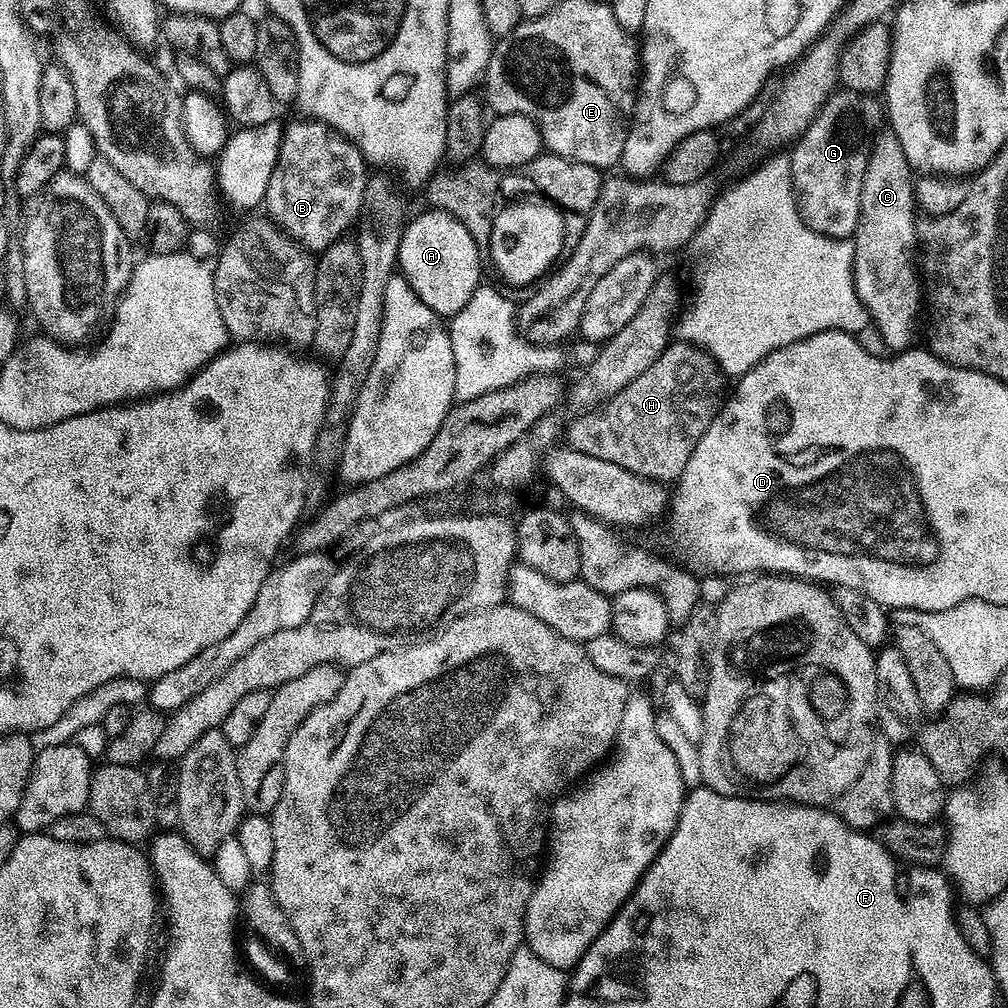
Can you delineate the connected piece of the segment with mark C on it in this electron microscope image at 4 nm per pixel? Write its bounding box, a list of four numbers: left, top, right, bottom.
[850,130,922,350]

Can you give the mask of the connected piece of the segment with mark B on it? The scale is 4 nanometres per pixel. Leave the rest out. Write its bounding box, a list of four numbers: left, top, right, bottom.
[263,118,369,254]

